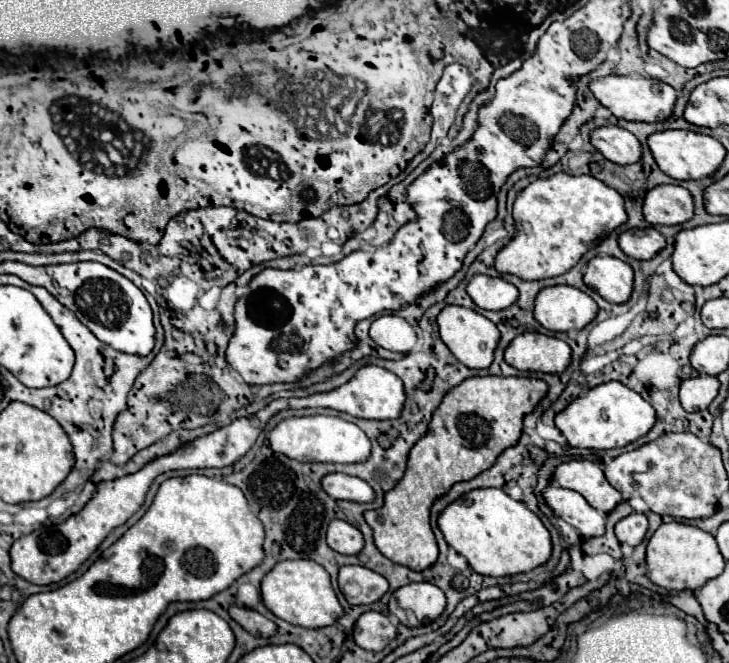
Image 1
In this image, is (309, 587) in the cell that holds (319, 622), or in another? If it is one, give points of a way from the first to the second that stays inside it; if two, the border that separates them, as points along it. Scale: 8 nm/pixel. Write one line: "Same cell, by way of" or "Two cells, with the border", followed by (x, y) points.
Same cell, by way of (319, 605)

